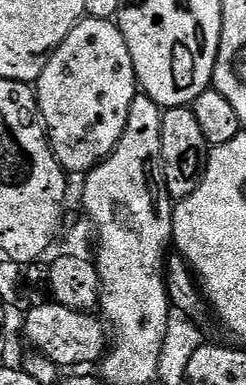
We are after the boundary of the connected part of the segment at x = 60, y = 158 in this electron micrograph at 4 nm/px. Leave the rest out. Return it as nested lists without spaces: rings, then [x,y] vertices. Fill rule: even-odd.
[[[84,17],[51,53],[33,89],[35,99],[39,101],[39,114],[51,140],[51,150],[55,153],[55,162],[72,175],[86,175],[88,170],[105,161],[113,148],[117,148],[129,120],[129,108],[137,93],[133,56],[129,56],[125,36],[121,36],[118,25],[106,18]]]

